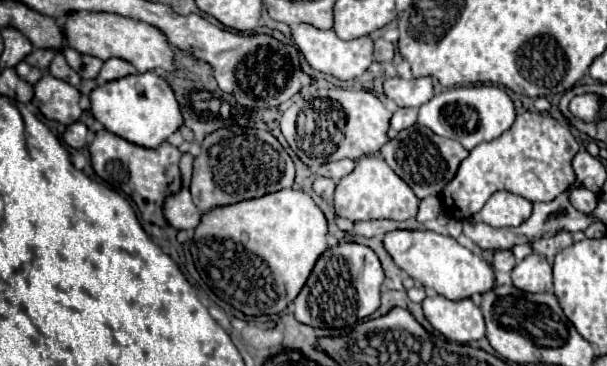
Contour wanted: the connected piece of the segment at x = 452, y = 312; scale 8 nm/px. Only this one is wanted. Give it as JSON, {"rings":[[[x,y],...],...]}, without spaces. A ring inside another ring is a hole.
{"rings":[[[428,293],[422,301],[422,309],[430,325],[450,341],[470,345],[482,339],[486,333],[482,311],[472,299],[464,299],[464,303],[452,303],[442,295]]]}

